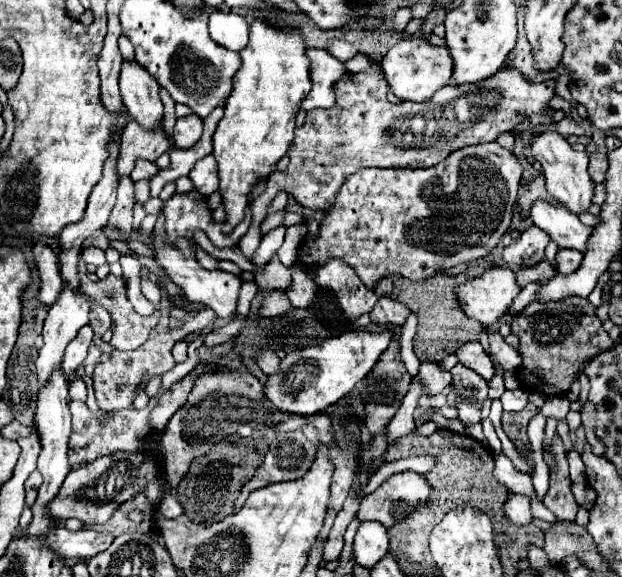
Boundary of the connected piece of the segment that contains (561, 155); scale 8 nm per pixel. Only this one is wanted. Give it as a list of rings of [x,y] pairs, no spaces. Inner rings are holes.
[[[546,131],[546,133],[536,135],[532,141],[532,155],[544,167],[546,191],[574,215],[588,213],[588,209],[592,207],[592,197],[594,197],[594,187],[596,187],[596,183],[592,181],[588,173],[588,155],[574,151],[570,143],[556,131]]]

